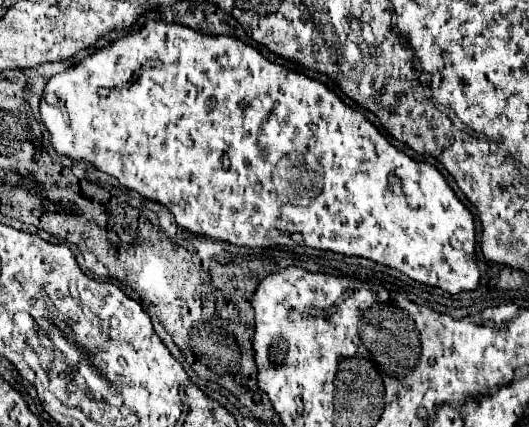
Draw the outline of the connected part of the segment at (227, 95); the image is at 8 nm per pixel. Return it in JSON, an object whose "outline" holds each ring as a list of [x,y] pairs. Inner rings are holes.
{"outline":[[[149,20],[141,30],[121,36],[119,40],[111,42],[105,48],[97,48],[89,56],[85,56],[79,64],[69,66],[65,72],[55,74],[41,96],[39,102],[39,114],[41,122],[45,124],[51,144],[59,154],[69,154],[71,160],[83,158],[97,170],[115,176],[123,186],[129,190],[135,190],[147,200],[153,200],[167,208],[179,226],[189,230],[191,234],[213,238],[213,240],[225,240],[233,246],[275,246],[275,244],[303,244],[319,250],[331,250],[347,256],[361,256],[369,258],[373,262],[385,264],[389,268],[395,268],[409,278],[427,284],[427,286],[439,286],[441,290],[449,294],[457,294],[463,290],[475,290],[481,282],[481,272],[475,262],[475,218],[465,208],[465,204],[455,196],[447,180],[441,176],[441,172],[427,162],[415,162],[405,152],[395,148],[359,110],[349,108],[343,104],[343,100],[329,90],[319,80],[307,78],[301,72],[289,70],[281,64],[269,62],[259,50],[251,48],[249,44],[241,42],[233,36],[209,36],[199,34],[197,30],[187,30],[187,26],[179,26],[177,22],[167,24],[159,20]],[[227,156],[229,168],[223,168],[223,158]],[[397,178],[401,180],[401,186],[397,186]]]}

